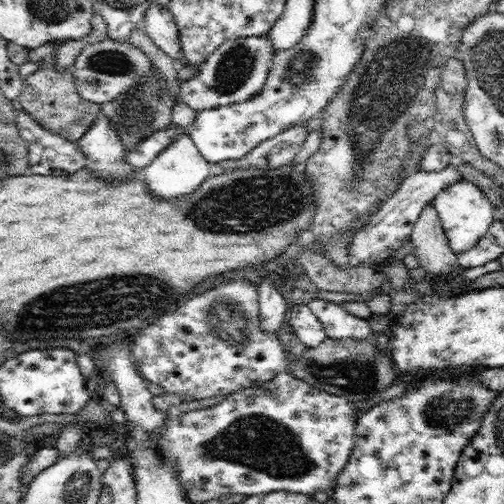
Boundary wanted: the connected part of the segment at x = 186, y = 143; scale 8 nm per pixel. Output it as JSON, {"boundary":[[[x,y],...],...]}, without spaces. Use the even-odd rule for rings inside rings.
{"boundary":[[[184,132],[176,136],[170,146],[164,148],[148,166],[142,169],[141,176],[150,188],[150,192],[154,192],[154,196],[170,200],[170,198],[192,194],[206,180],[209,170],[210,163],[201,155],[194,141]]]}

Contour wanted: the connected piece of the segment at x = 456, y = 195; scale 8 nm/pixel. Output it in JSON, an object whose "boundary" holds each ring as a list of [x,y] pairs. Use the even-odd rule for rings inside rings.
{"boundary":[[[466,179],[454,182],[441,190],[431,205],[438,211],[448,245],[457,255],[474,248],[495,220],[492,202],[478,186]]]}

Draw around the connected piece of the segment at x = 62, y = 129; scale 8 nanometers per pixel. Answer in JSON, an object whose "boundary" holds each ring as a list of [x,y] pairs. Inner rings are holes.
{"boundary":[[[49,59],[43,62],[37,72],[25,78],[22,92],[17,100],[21,103],[23,111],[27,112],[34,122],[54,134],[59,134],[72,142],[78,142],[84,136],[84,132],[92,126],[92,122],[98,118],[101,105],[84,100],[80,96],[74,85],[75,77],[71,70],[63,72],[58,67],[54,67],[54,63]]]}

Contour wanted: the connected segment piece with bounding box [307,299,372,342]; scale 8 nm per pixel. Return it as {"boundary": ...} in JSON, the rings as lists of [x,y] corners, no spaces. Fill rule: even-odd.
{"boundary":[[[315,299],[308,302],[311,312],[320,320],[327,338],[333,340],[357,340],[364,342],[371,337],[371,324],[368,319],[362,319],[349,314],[345,308],[334,302],[324,302]]]}

